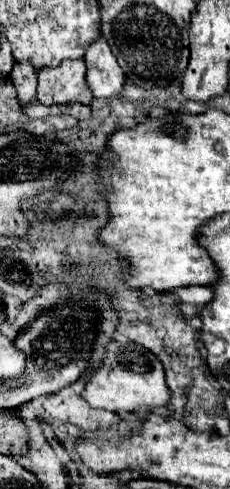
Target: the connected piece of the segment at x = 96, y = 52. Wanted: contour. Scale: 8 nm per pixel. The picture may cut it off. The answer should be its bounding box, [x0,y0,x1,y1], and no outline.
[84,37,124,99]

